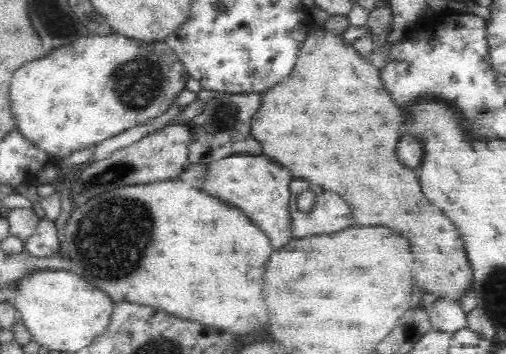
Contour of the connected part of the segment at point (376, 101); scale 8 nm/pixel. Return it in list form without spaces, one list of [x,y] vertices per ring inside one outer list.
[[[314,24],[298,52],[292,74],[266,91],[251,126],[252,134],[262,145],[262,154],[270,154],[270,158],[282,162],[294,178],[318,184],[326,192],[332,190],[340,194],[348,202],[350,212],[360,226],[384,224],[386,228],[398,230],[414,250],[413,281],[422,292],[459,304],[466,294],[473,291],[473,274],[460,232],[438,206],[424,198],[418,172],[398,160],[396,148],[400,132],[405,128],[404,113],[388,95],[378,68],[368,58],[364,58],[351,44],[342,42],[339,35]]]

